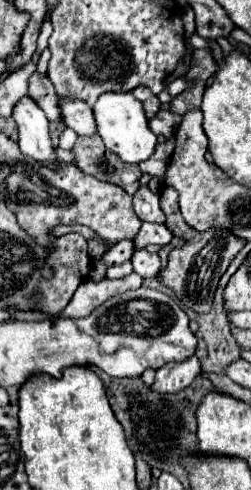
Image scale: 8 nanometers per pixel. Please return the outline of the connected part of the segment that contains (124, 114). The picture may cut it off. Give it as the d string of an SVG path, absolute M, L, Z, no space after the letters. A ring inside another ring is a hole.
M130 92L102 94L98 98L98 102L94 104L94 116L96 116L96 124L98 124L98 134L102 136L106 148L112 150L122 162L140 164L154 154L158 138L156 138L156 134L152 134L152 130L148 126L142 104Z

